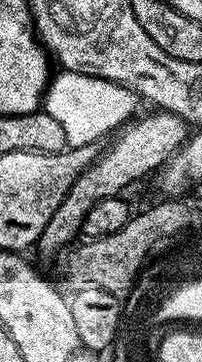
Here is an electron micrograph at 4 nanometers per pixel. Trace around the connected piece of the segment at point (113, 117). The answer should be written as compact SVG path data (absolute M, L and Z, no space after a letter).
M60 71L48 82L42 102L43 112L50 115L66 131L66 146L70 149L103 142L107 133L115 134L137 116L138 98L133 89L85 73Z

